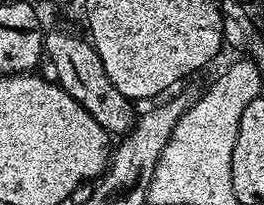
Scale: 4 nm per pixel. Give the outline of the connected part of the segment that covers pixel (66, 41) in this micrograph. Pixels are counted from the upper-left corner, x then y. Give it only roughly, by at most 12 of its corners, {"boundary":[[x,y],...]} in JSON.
{"boundary":[[50,29],[59,87],[108,135],[135,127],[134,103],[110,82],[86,37]]}

